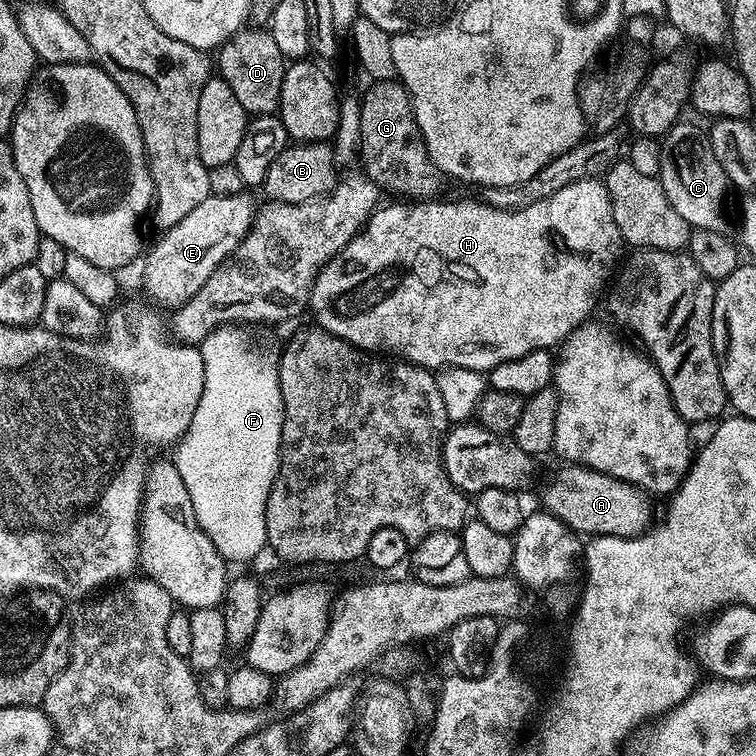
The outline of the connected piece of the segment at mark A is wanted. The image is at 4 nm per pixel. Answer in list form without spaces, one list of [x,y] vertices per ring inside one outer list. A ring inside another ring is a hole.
[[[568,464],[549,482],[544,492],[543,507],[567,528],[585,537],[621,536],[632,540],[653,527],[652,500],[653,497],[644,489],[622,478],[583,468],[581,464]]]

